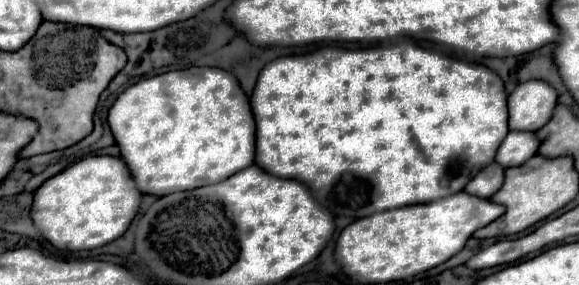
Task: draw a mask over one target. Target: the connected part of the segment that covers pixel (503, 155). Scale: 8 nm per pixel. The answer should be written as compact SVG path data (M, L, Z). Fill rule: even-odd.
M510 131L506 135L506 139L502 141L502 145L498 147L498 153L496 153L496 163L498 165L504 165L504 169L508 167L514 167L514 165L522 165L526 163L530 157L536 155L538 151L538 139L534 133L514 133Z

